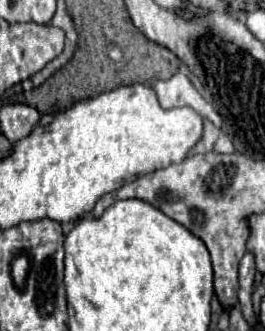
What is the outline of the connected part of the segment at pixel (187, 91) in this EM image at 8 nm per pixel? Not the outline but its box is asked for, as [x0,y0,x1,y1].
[153,73,223,129]

